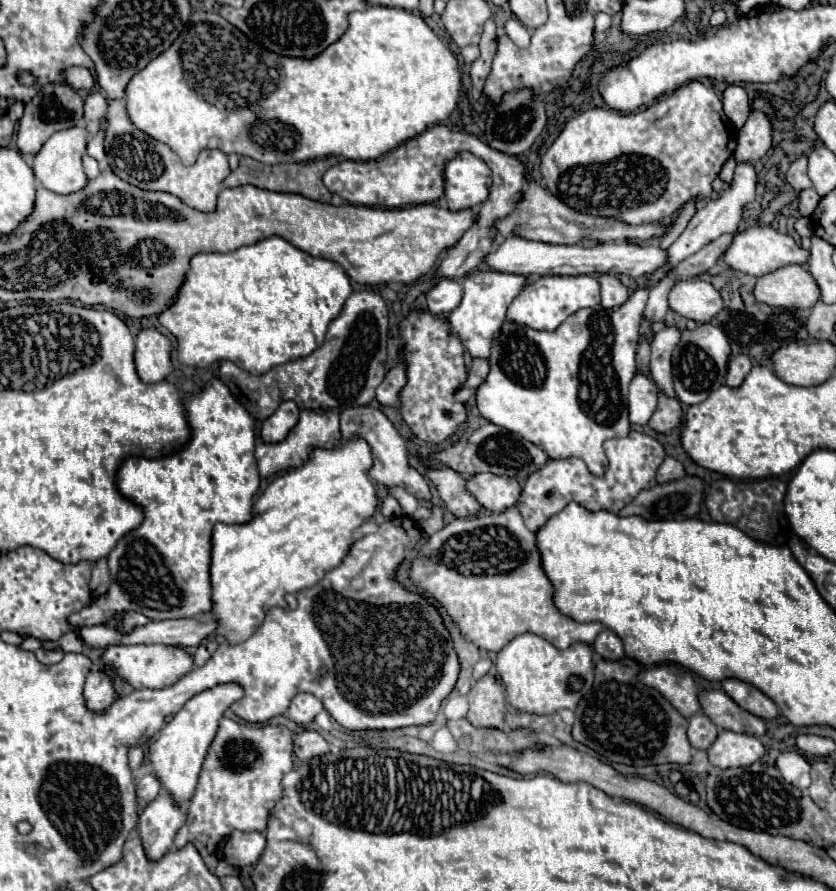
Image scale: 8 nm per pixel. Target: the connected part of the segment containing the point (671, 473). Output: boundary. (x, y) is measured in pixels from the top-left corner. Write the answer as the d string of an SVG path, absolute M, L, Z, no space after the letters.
M670 456L662 462L662 466L660 466L658 472L656 472L656 480L658 480L660 484L670 482L670 480L678 480L678 478L684 478L684 476L686 476L684 466L682 466L678 460L670 458Z

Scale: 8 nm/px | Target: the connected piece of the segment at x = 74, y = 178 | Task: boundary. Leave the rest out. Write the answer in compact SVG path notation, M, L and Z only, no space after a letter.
M74 126L72 130L62 130L60 134L54 134L42 146L40 154L36 154L32 160L32 170L38 182L56 194L74 194L82 190L88 182L84 168L82 168L82 156L86 154L86 144L88 144L88 132L78 126Z

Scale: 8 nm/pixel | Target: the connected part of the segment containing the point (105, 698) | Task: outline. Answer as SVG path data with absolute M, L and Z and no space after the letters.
M90 672L84 684L84 700L86 708L92 712L106 712L106 708L114 702L114 686L112 686L112 676L106 672Z

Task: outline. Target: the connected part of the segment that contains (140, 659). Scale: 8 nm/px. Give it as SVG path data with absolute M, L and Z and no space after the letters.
M120 644L120 646L108 646L106 654L102 658L104 668L116 676L120 676L124 682L128 682L134 690L142 688L166 688L178 682L184 674L188 674L194 668L194 660L184 648L178 646L166 646L166 644Z

